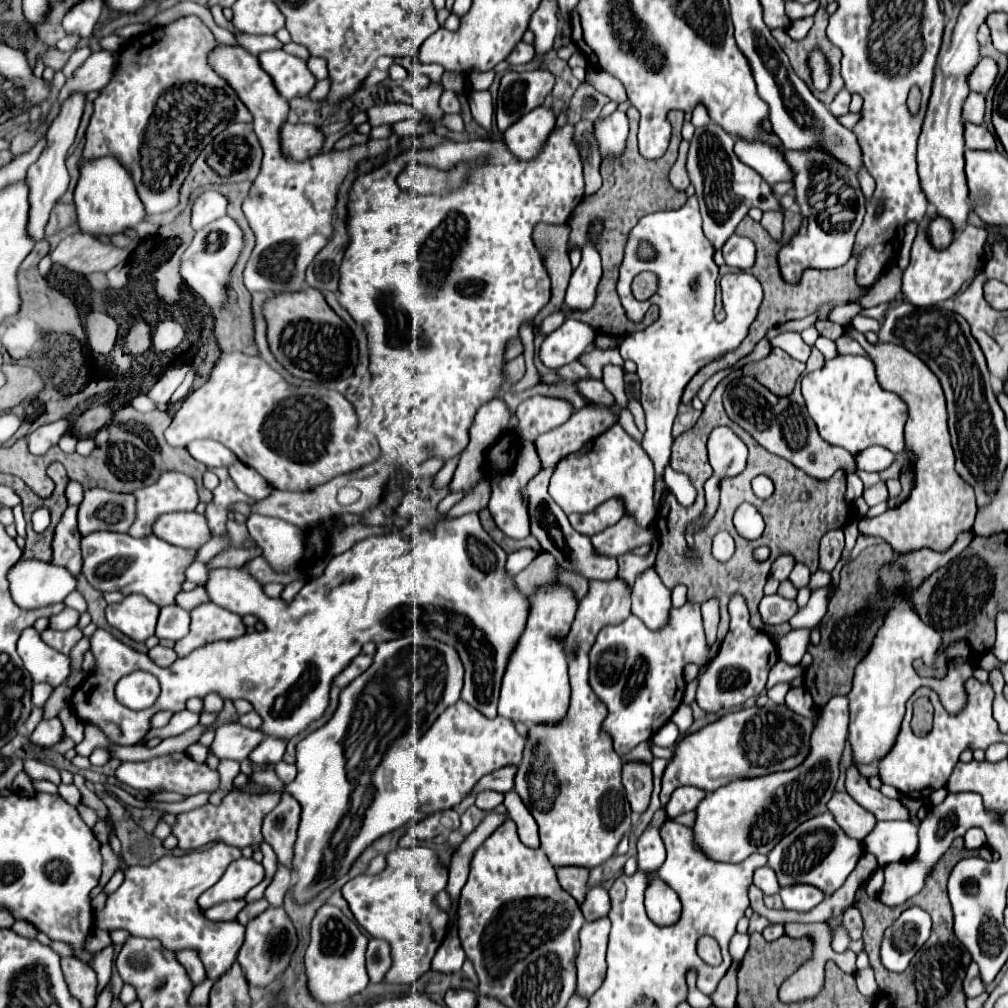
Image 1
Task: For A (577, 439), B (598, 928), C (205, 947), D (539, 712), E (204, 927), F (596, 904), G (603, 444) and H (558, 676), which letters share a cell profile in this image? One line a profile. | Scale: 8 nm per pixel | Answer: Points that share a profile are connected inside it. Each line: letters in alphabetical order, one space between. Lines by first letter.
A
B
C E
D H
F
G

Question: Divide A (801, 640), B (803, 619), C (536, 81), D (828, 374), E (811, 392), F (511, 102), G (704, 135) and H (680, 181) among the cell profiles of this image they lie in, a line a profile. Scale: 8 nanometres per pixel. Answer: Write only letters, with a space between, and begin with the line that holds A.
A
B
C F
D E
G
H

